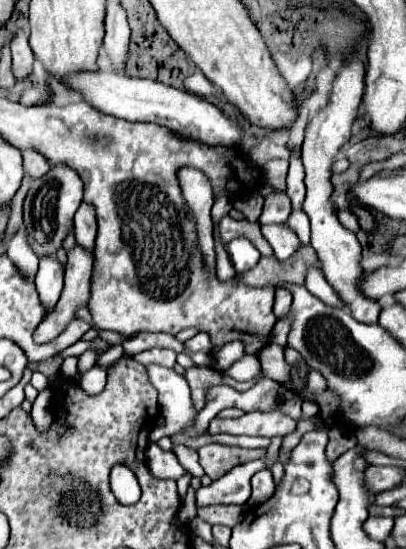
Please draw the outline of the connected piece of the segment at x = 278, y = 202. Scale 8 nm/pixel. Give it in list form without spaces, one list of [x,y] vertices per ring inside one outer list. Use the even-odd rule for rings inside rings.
[[[275,191],[271,195],[265,197],[265,207],[263,207],[263,213],[259,217],[259,223],[265,225],[265,223],[285,223],[291,215],[291,201],[285,193],[281,191]]]

